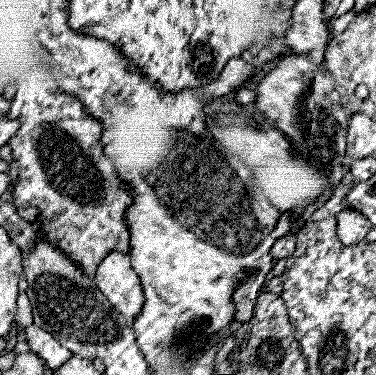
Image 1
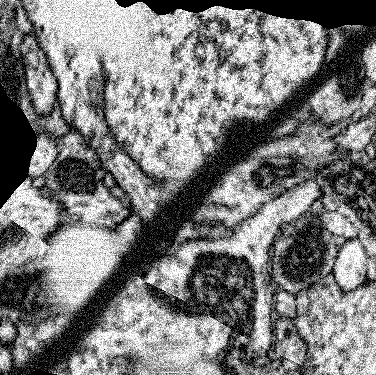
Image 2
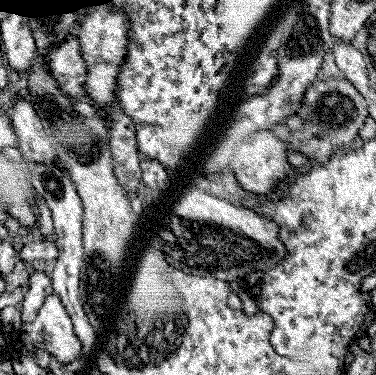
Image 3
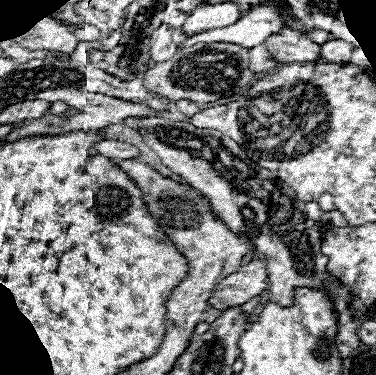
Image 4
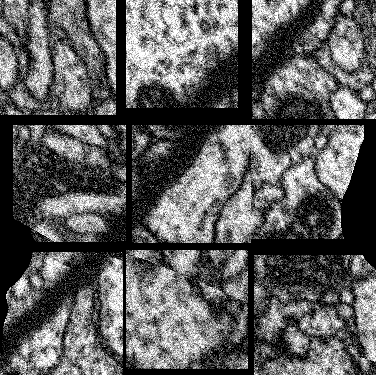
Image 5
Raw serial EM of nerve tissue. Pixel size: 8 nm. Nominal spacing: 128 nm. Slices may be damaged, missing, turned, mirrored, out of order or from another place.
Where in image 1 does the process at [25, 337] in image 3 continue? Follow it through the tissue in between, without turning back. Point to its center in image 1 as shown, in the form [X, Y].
[352, 228]

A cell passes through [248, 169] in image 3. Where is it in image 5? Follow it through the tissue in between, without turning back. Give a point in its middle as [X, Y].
[244, 213]

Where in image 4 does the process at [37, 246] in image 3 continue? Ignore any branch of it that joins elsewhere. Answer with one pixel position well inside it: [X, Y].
[163, 48]

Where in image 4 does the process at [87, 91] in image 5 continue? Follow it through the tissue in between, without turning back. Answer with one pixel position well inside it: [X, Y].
[20, 112]

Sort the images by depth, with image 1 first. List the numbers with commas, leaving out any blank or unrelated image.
1, 5, 2, 4, 3

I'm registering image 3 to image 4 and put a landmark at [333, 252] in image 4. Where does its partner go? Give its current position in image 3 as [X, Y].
[291, 288]

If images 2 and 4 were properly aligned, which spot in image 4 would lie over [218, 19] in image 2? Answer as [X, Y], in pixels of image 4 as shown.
[21, 256]

